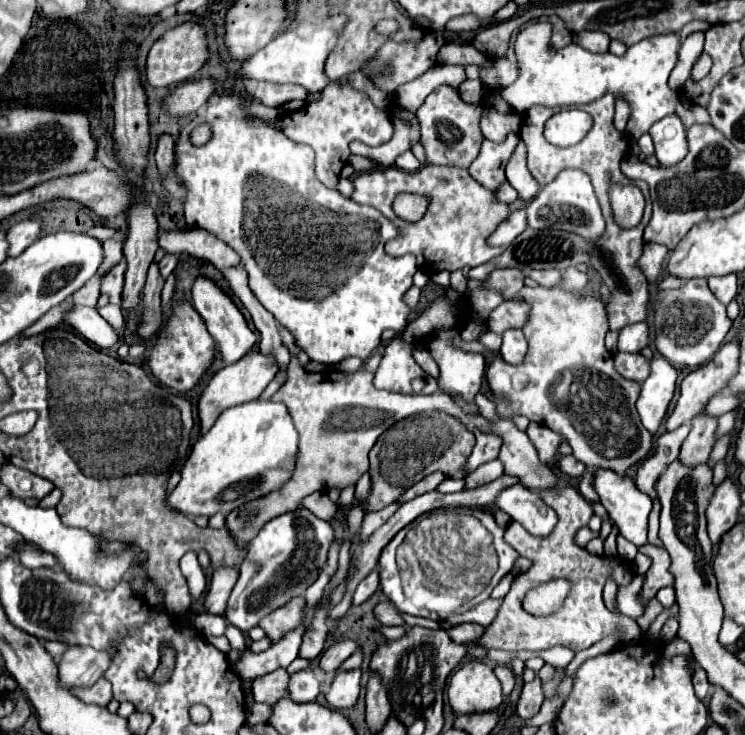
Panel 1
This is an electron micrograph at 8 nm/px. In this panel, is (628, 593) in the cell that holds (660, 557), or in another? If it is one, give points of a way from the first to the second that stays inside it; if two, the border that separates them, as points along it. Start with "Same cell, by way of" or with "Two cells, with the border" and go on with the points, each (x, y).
Two cells, with the border (644, 574), (644, 581), (641, 587), (639, 601), (641, 601), (641, 603), (644, 603), (646, 606)

